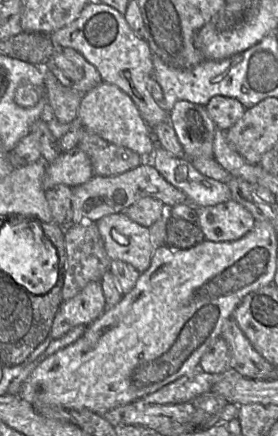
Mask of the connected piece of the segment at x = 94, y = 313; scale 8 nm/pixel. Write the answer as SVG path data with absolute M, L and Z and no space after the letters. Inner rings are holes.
M101 281L89 282L76 296L62 302L54 318L50 338L63 337L78 325L88 326L107 309Z

